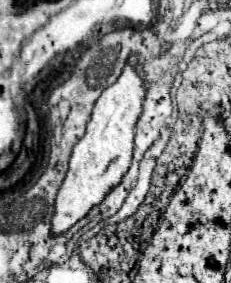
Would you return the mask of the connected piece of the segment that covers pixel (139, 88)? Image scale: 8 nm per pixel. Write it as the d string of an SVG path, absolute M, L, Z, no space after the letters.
M130 58L122 76L108 86L102 96L98 98L92 118L86 126L86 134L78 140L72 150L68 174L58 190L54 202L54 214L50 218L50 232L52 236L60 236L68 232L78 220L82 220L94 206L98 206L104 196L122 180L130 162L132 162L132 148L134 148L134 124L142 110L144 98L144 82L136 72L136 58Z

